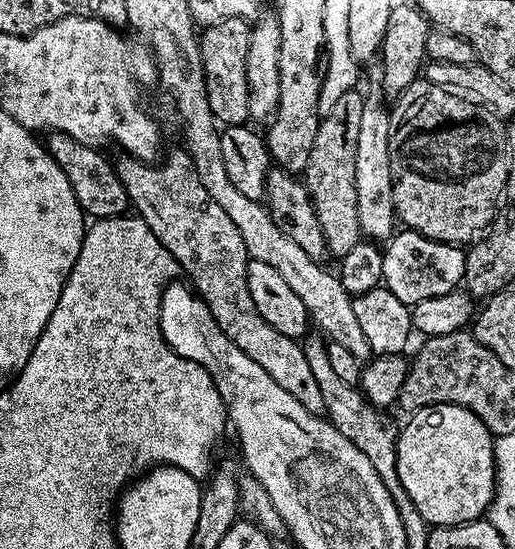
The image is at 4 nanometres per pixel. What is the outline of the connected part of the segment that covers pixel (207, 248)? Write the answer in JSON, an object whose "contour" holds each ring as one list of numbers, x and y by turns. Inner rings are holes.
{"contour":[[183,148,171,150,167,159,165,154,158,164,130,156,119,157,123,158,114,159,113,165,121,184,125,184,128,203,134,213,149,224,153,236,179,261,182,273,191,277,190,285,209,308,217,328,221,328,249,360,261,364,289,396,301,400,309,412,322,415,321,387,309,369,302,345,296,339,281,336,281,332,257,312,253,296,249,296,245,240,241,240,241,232,237,232,233,220,229,220,217,200,205,192,205,184,201,184,201,176,197,176,191,155]]}

